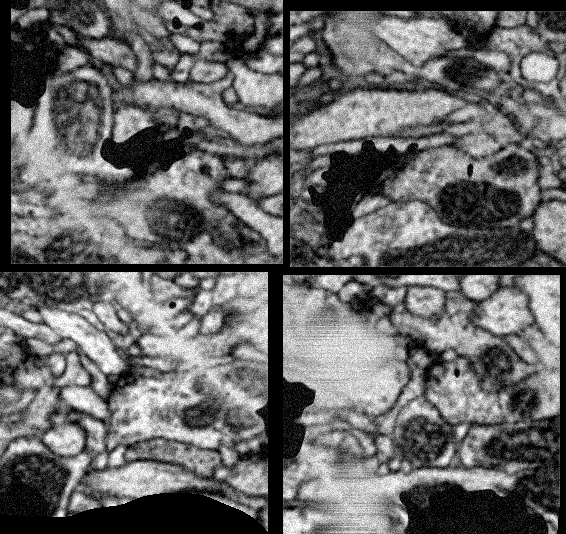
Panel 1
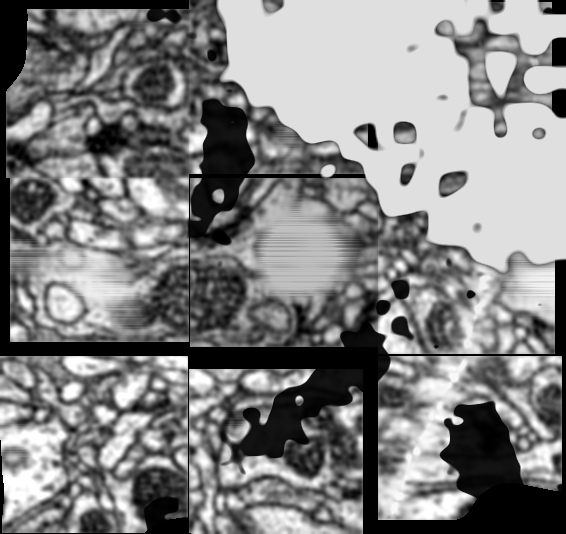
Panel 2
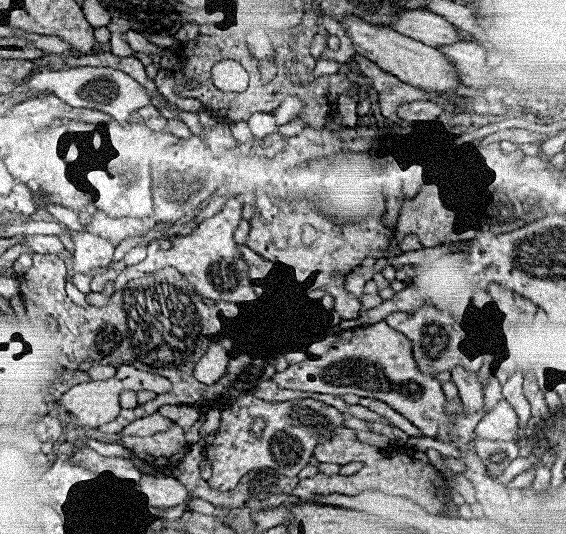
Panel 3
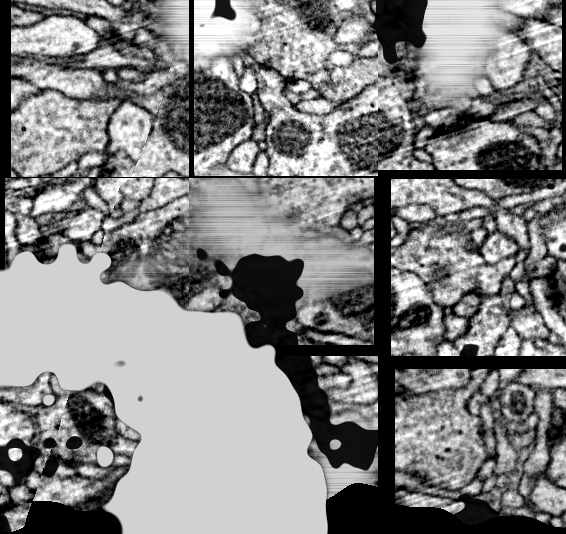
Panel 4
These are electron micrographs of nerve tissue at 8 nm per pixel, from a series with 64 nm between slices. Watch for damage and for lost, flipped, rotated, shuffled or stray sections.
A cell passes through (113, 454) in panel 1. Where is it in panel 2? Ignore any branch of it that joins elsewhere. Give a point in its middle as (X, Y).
(234, 503)

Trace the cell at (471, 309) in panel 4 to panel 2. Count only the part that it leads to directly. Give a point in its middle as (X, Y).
(488, 340)

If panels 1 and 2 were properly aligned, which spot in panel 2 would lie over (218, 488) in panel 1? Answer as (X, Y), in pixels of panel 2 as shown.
(333, 533)

